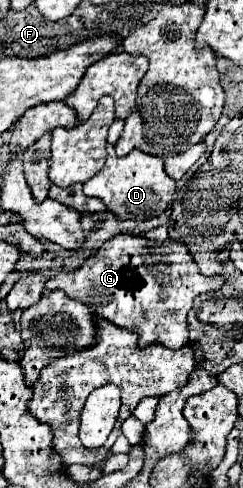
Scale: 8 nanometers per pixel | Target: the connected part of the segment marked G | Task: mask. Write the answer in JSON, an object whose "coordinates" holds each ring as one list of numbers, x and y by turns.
{"coordinates":[[120,233,118,237,112,237,110,241,106,241,98,253,90,255,82,267,78,267,74,273,58,273,54,275,52,279,46,281,46,289,48,291,54,291,54,289,60,289,64,291,70,299,76,299,76,301,82,301,84,305,90,307,92,313,104,317,104,319,110,319,112,323,120,325,120,327,126,327,126,329,132,329,136,327,138,331,138,341,142,347,150,345,150,343,162,343,170,349,180,349,188,343,188,321,186,321,186,315,188,311,192,309,192,301,194,297,202,295,202,293,216,293,220,291,224,285,224,277,222,275,210,275,210,277,204,277,190,251,186,249,184,243,180,241,172,241,172,239,166,239,162,243,158,241,150,241,146,237,134,237,132,233]]}

